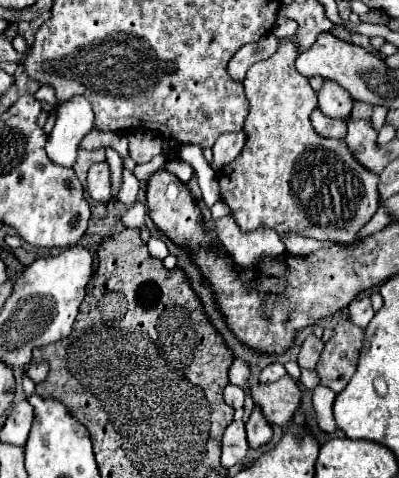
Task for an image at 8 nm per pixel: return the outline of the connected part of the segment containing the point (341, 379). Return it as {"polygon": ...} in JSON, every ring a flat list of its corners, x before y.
{"polygon":[[350,317,338,321,334,327,334,335,330,341,326,341,320,361,316,365,320,383,340,393,352,379,352,373,356,371,362,347,364,327,354,325]]}

